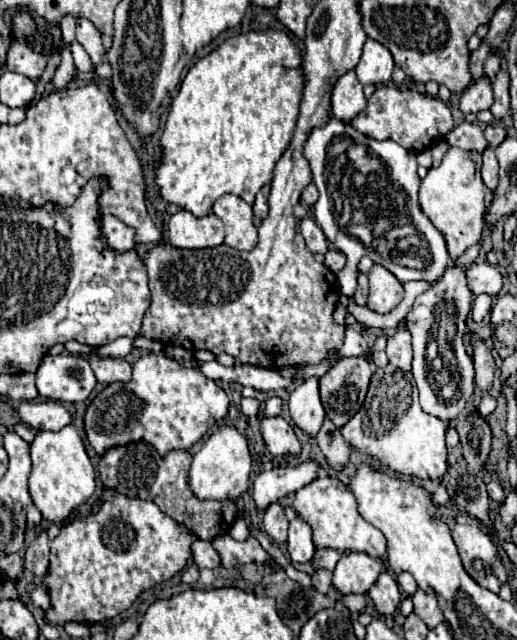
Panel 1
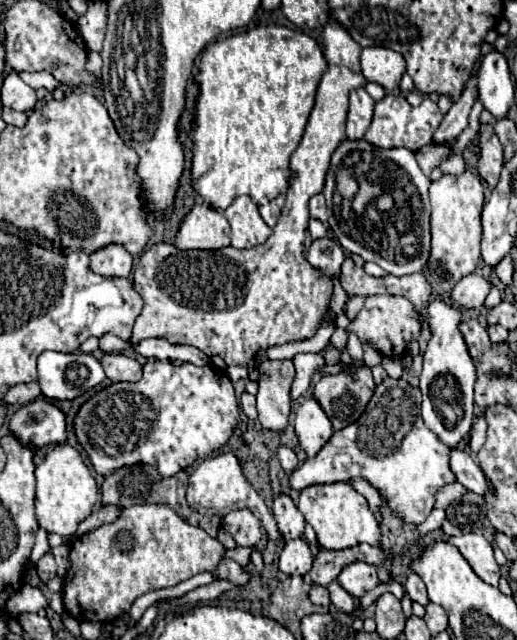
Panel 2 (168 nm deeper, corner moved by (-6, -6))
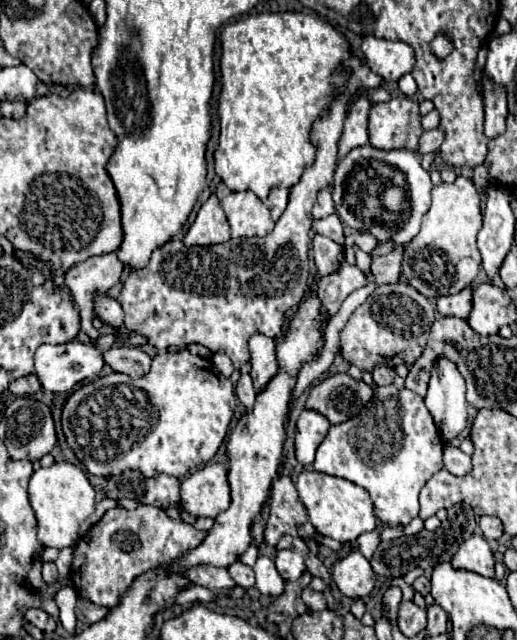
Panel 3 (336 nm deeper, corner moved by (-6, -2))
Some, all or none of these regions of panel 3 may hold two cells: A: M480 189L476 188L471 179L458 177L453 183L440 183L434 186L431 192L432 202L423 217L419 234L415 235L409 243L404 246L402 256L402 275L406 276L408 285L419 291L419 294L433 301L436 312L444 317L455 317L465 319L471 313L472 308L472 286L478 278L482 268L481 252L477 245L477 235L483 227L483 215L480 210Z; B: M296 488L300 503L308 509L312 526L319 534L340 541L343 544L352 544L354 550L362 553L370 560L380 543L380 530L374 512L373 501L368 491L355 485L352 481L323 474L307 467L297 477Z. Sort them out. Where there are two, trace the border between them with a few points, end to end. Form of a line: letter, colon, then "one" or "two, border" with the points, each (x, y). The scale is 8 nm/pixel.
A: two, border (470, 286), (466, 286), (454, 294), (439, 296), (433, 301)
B: two, border (377, 525), (374, 529), (362, 533), (350, 542)

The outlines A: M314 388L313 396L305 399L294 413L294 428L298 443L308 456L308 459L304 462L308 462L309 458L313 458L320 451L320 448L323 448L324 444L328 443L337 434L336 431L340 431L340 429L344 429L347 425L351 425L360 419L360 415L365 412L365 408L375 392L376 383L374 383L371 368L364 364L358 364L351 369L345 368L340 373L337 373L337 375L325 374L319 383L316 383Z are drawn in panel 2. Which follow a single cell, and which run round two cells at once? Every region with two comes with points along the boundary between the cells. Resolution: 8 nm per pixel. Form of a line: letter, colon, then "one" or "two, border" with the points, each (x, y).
A: two, border (314, 395), (314, 398), (335, 431)

